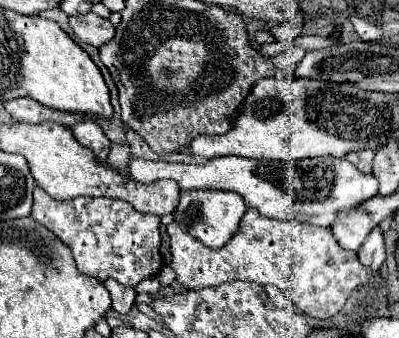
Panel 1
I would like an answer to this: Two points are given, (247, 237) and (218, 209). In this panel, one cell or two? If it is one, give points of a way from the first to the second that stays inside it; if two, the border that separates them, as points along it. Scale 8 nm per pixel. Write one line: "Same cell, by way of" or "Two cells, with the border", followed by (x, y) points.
Two cells, with the border (187, 233), (207, 248), (221, 249), (224, 245), (229, 244), (230, 239), (237, 234), (240, 221), (247, 208)

